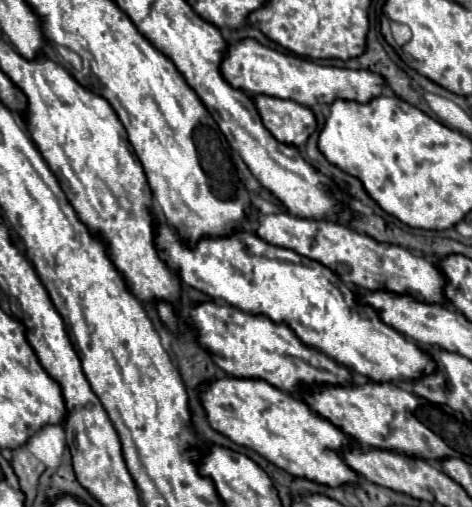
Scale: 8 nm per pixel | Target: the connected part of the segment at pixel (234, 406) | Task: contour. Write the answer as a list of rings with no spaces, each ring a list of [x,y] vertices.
[[[242,378],[214,380],[202,386],[200,394],[208,422],[216,432],[228,436],[240,446],[256,450],[288,474],[318,484],[346,484],[346,480],[358,476],[342,460],[342,448],[348,448],[354,440],[338,426],[330,424],[330,420],[318,420],[318,416],[310,412],[310,406],[302,404],[298,396],[282,392],[264,380]]]

